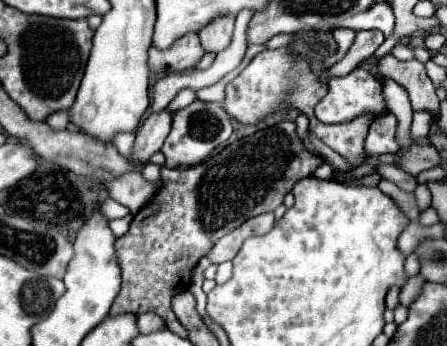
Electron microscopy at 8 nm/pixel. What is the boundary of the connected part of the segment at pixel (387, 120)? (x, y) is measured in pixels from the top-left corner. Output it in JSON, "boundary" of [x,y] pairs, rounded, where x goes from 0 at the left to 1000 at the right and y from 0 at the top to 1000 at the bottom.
{"boundary":[[[868,327],[864,338],[841,338],[814,408],[819,448],[846,454],[855,442],[886,442],[895,431],[886,408],[886,373],[890,373],[890,350],[877,327]]]}

